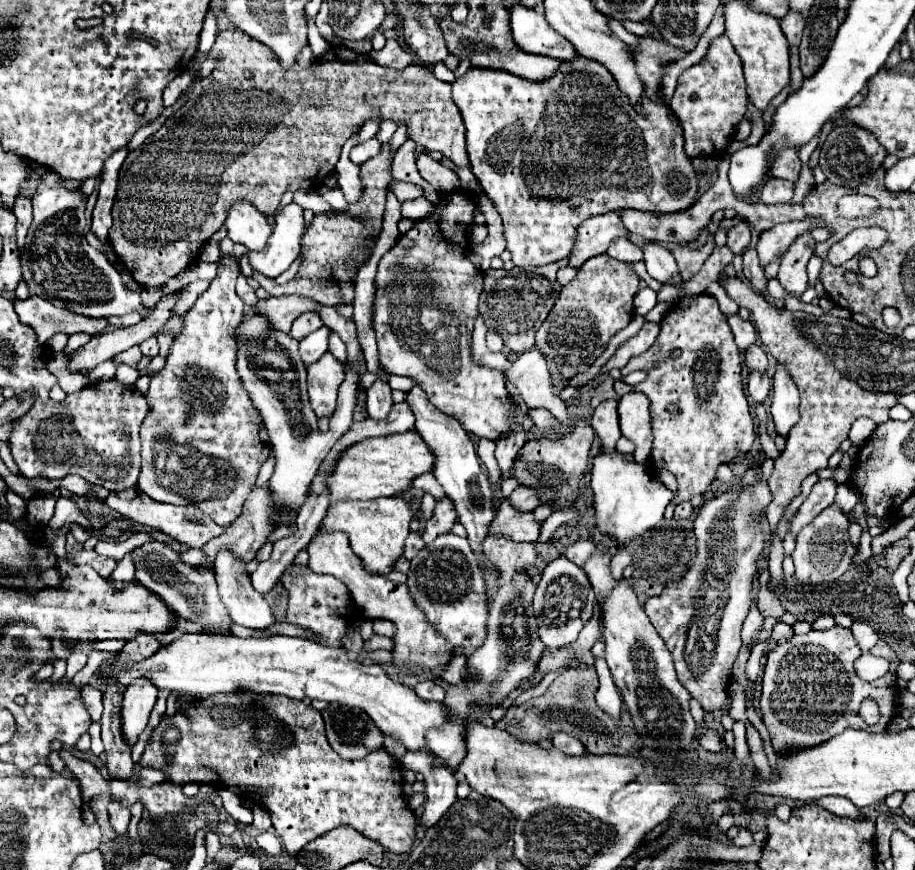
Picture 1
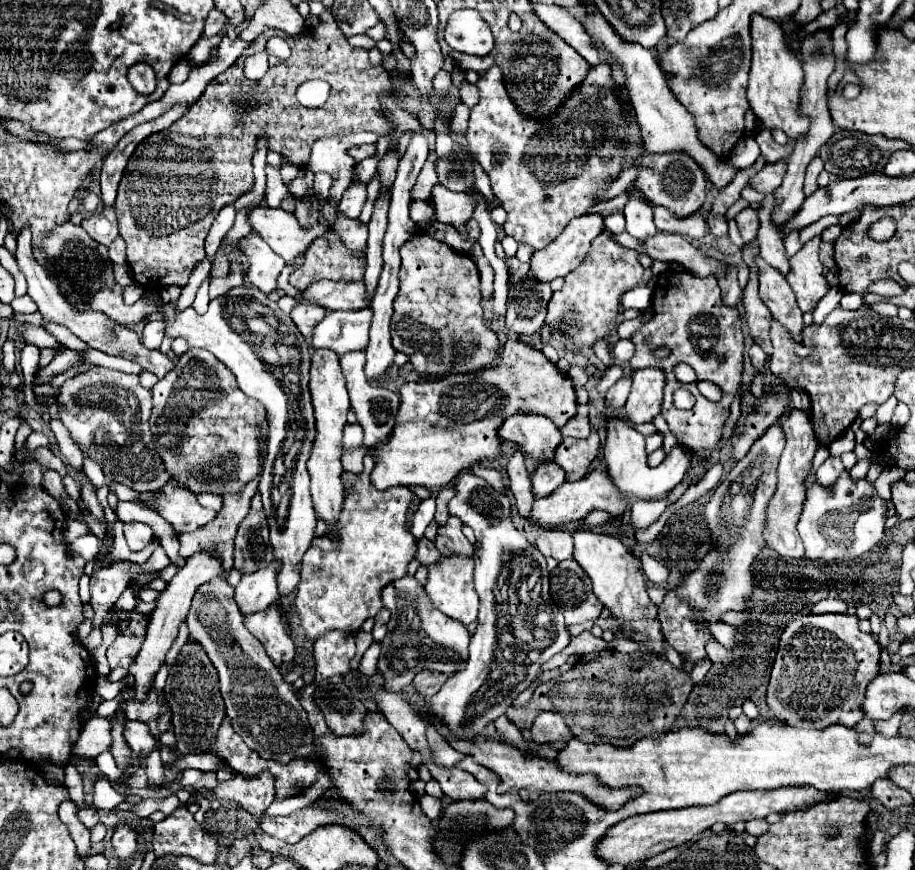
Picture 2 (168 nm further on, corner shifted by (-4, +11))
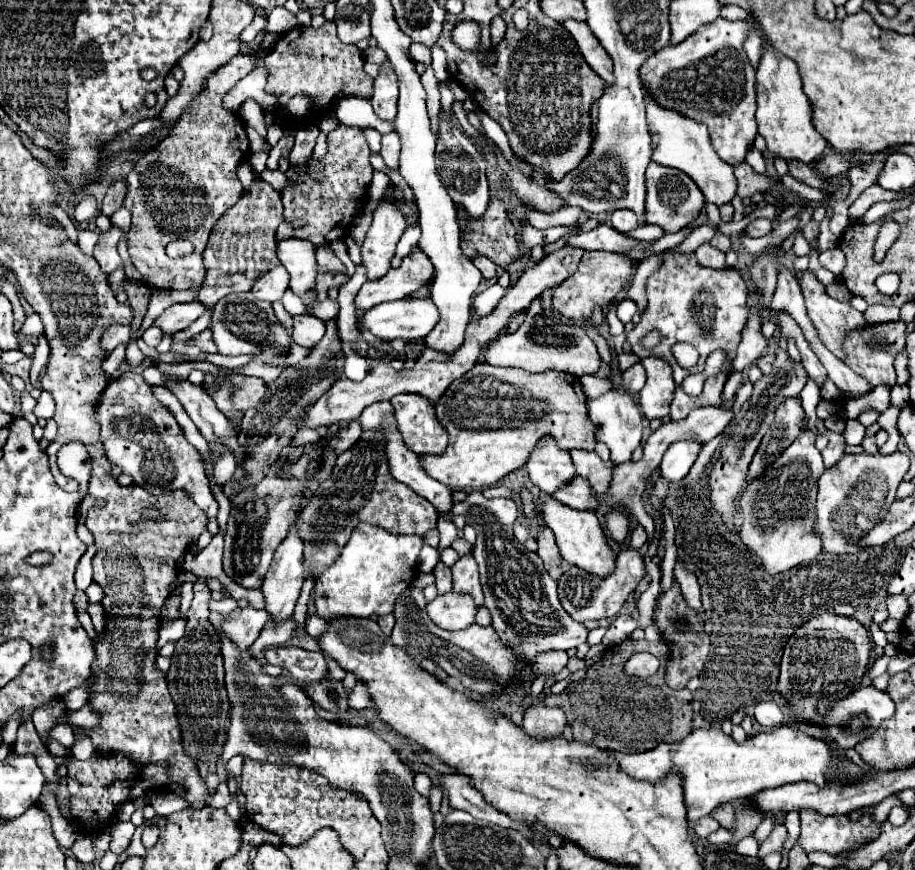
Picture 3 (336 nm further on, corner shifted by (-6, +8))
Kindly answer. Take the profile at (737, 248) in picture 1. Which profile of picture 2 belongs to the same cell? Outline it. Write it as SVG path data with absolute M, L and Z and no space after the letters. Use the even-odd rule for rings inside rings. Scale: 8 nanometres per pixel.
M744 209L742 213L736 215L736 223L738 223L738 229L740 229L740 235L744 239L744 243L750 243L756 239L756 231L760 227L760 217L754 209Z

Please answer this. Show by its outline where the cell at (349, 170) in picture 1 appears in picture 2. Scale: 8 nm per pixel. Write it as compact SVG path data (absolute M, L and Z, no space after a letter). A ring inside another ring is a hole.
M352 181L352 185L346 189L344 197L340 199L340 213L344 213L348 219L356 219L362 211L362 205L366 203L366 185Z

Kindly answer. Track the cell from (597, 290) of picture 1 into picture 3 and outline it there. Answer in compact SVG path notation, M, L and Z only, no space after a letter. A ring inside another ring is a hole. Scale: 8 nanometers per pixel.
M604 250L584 252L574 276L566 278L562 284L556 286L552 298L554 310L570 320L586 324L592 318L594 308L610 308L614 304L618 292L622 292L624 286L630 284L630 280L634 278L634 270L636 270L636 262L624 254L614 254Z

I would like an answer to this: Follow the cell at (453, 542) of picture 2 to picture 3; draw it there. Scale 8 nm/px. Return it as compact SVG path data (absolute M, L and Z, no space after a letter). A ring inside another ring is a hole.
M464 554L456 560L456 564L452 566L452 580L454 580L454 590L456 592L472 594L476 604L482 606L484 596L482 596L480 576L478 576L478 564L472 558L472 554Z

